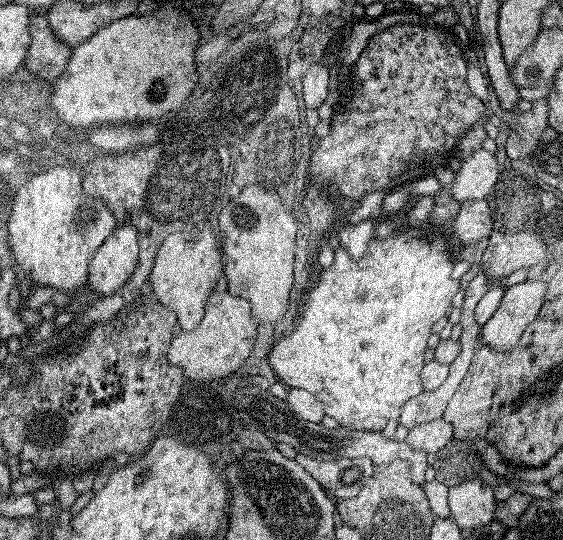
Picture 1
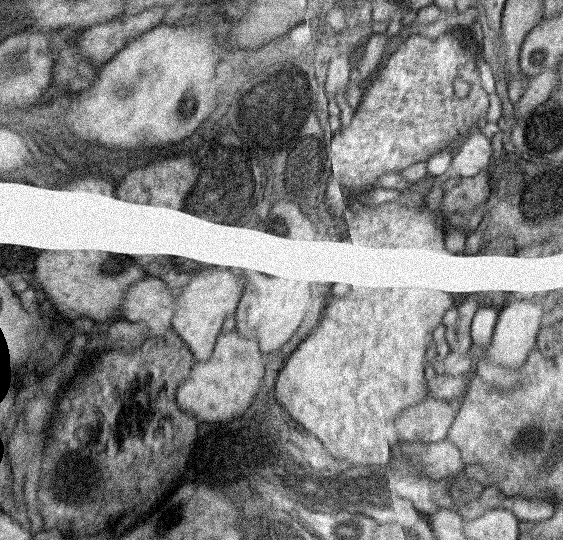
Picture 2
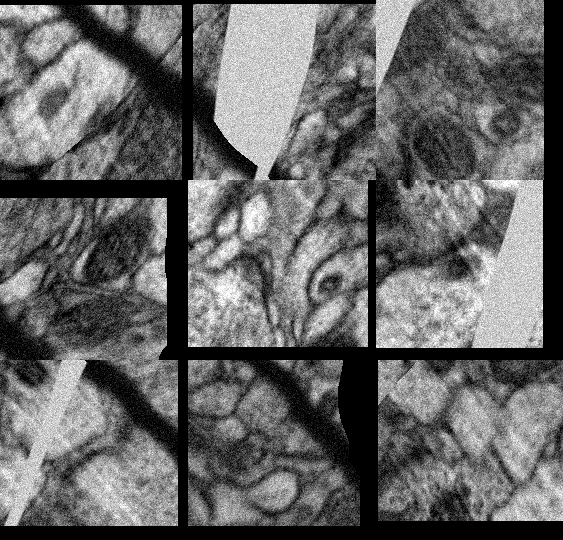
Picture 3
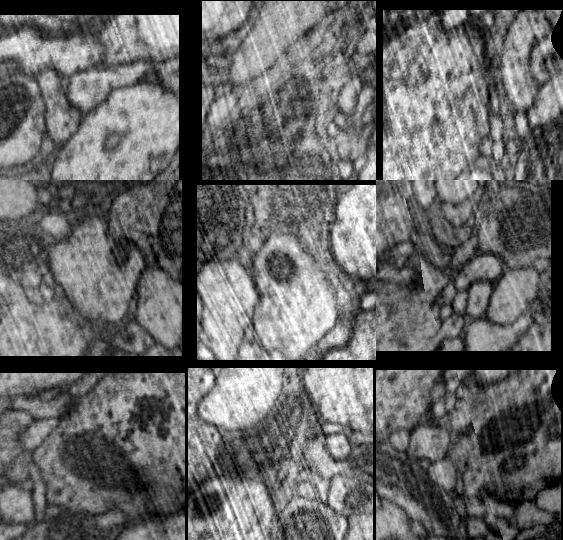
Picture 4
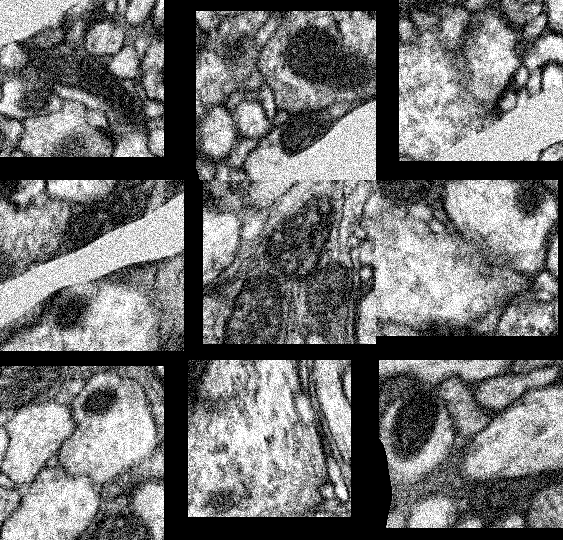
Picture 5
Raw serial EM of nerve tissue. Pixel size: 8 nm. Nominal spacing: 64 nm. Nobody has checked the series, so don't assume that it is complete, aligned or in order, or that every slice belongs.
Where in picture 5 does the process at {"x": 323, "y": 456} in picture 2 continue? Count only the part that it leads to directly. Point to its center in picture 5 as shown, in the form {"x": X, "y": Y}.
{"x": 14, "y": 59}

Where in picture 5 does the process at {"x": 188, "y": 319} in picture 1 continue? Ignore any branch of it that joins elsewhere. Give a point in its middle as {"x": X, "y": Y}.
{"x": 39, "y": 430}

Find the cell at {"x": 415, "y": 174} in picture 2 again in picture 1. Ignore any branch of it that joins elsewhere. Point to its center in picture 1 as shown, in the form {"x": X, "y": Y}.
{"x": 398, "y": 201}

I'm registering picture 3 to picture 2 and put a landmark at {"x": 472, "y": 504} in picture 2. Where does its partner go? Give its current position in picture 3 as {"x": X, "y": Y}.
{"x": 251, "y": 470}

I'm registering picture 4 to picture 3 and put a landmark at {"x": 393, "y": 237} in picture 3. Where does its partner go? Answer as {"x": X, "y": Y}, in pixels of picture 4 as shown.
{"x": 120, "y": 493}

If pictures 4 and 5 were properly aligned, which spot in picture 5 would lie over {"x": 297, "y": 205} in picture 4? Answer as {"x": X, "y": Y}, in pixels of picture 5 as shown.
{"x": 327, "y": 302}

